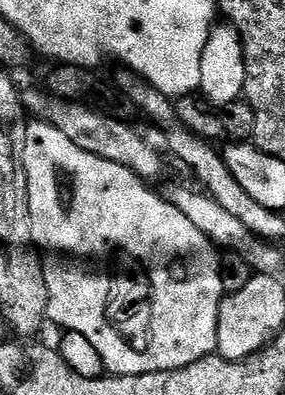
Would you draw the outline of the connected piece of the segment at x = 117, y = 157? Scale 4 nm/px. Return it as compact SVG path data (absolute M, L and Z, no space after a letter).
M31 89L22 94L21 100L24 110L32 118L57 127L57 131L61 131L61 135L67 136L68 139L73 139L73 143L77 143L81 151L101 155L101 159L109 159L109 163L121 163L121 167L129 167L139 177L151 183L155 183L162 175L164 154L159 154L133 126L127 125L131 123L126 120L107 111L98 113L97 110L90 109L93 107L87 103L63 101L46 91L38 93L37 90Z

